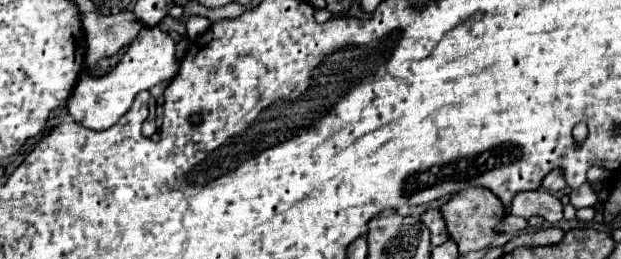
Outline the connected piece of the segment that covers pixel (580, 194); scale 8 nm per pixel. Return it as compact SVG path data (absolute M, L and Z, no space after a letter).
M585 182L583 186L571 190L569 198L571 198L571 204L575 206L575 210L579 210L579 208L589 208L589 206L593 208L593 206L599 202L599 196L597 196L597 192L593 192L593 188L591 188L589 182Z

